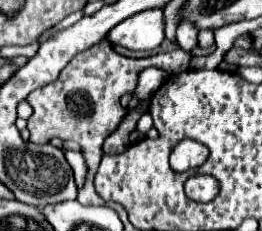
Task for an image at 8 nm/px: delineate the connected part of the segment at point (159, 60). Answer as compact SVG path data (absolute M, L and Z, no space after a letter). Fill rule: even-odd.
M102 41L98 45L90 47L88 51L83 51L76 55L62 71L56 81L50 85L36 89L28 95L28 103L34 107L32 117L28 119L28 131L30 131L30 143L44 145L50 139L70 139L80 143L82 155L88 165L88 181L86 185L78 191L78 201L82 205L108 205L104 199L98 197L94 191L94 173L96 167L102 159L102 143L104 139L120 125L122 117L126 115L126 109L120 105L120 97L126 93L134 93L138 85L138 75L146 67L160 67L168 71L170 75L176 75L180 71L186 71L190 65L192 55L176 49L168 53L156 53L146 59L128 59L118 55L108 41Z

